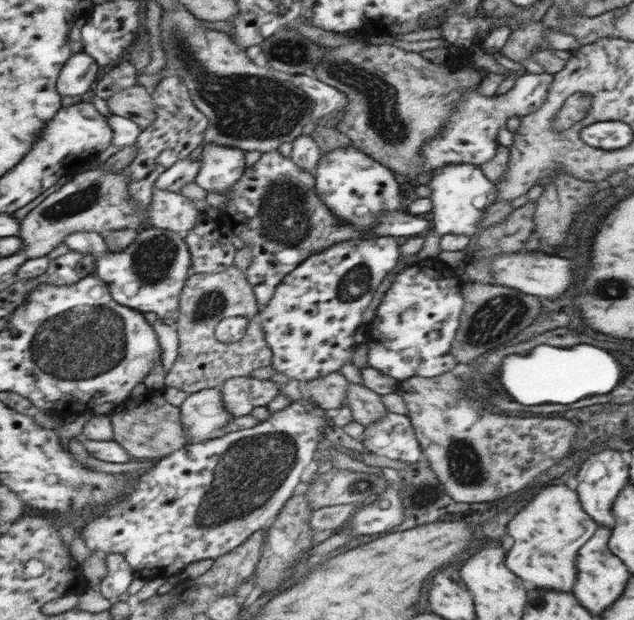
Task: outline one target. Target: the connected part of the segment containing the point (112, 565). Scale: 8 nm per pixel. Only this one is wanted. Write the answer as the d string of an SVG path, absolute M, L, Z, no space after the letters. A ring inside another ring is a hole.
M110 552L105 554L105 557L109 563L109 572L106 580L100 584L101 591L106 599L112 601L124 599L138 574L124 554Z

